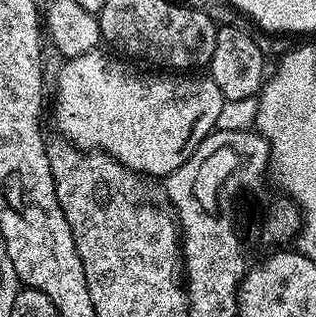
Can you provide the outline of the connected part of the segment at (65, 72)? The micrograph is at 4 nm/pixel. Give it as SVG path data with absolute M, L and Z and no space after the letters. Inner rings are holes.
M96 50L81 54L77 58L67 60L64 63L64 68L59 72L59 85L55 88L55 128L59 131L56 133L62 139L66 140L68 144L75 145L76 148L103 152L106 156L112 156L114 160L121 162L126 168L131 168L134 172L140 173L148 178L156 178L155 176L165 178L173 170L177 170L177 166L181 166L187 161L188 156L193 154L193 150L197 150L197 146L201 146L201 142L207 135L216 131L215 123L217 122L217 114L221 114L221 106L224 102L221 90L217 90L217 82L213 82L210 75L207 74L164 74L159 70L138 72L134 68L134 66L136 67L134 63L128 62L118 55L110 55L106 56L103 50Z

